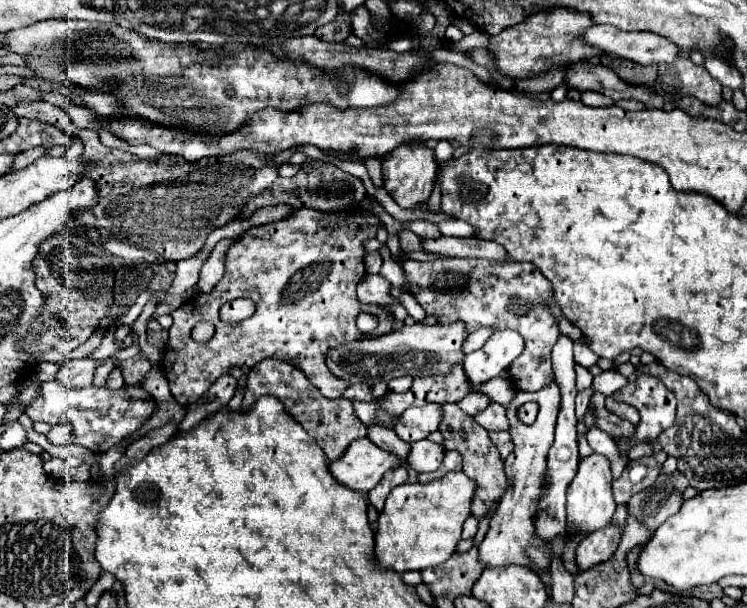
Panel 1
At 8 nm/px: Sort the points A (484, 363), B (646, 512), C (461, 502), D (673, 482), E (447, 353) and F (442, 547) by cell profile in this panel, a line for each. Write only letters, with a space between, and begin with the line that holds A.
A
B D
C F
E

